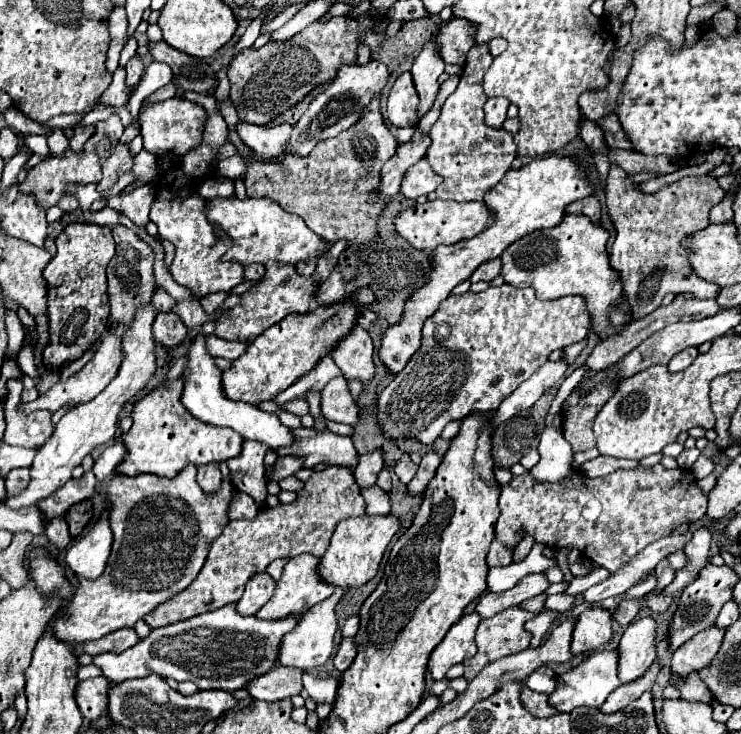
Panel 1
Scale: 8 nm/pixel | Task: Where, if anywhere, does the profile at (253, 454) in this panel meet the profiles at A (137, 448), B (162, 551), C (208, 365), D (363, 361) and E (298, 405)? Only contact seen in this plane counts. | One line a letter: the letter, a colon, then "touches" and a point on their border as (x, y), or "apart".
A: touches (238, 454)
B: touches (235, 482)
C: touches (258, 442)
D: apart
E: apart

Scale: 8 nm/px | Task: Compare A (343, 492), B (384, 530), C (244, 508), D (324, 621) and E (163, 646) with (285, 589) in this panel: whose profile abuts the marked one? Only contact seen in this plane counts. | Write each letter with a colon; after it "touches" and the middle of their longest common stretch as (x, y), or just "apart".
A: touches (268, 600)
B: touches (321, 575)
C: apart
D: touches (321, 601)
E: touches (278, 618)

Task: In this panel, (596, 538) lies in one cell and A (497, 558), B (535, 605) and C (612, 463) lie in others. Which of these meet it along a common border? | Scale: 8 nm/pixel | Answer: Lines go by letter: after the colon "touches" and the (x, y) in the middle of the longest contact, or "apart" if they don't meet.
A: touches (503, 543)
B: apart
C: touches (608, 474)

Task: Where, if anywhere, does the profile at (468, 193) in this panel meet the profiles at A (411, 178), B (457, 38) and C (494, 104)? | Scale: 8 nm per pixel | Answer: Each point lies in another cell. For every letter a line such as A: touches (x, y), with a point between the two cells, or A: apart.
A: touches (435, 172)
B: touches (467, 53)
C: touches (485, 119)

